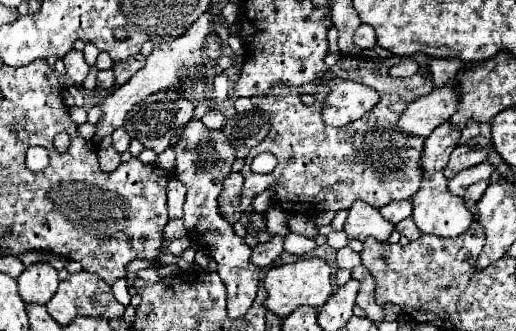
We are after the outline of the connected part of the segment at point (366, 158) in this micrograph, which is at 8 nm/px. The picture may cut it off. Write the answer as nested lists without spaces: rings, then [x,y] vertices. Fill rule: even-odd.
[[[414,53],[408,57],[392,55],[388,59],[342,55],[336,65],[328,69],[328,77],[368,85],[380,95],[376,107],[372,107],[362,119],[346,127],[332,127],[322,121],[322,107],[326,103],[326,95],[330,93],[326,81],[308,83],[308,93],[316,95],[314,105],[304,105],[300,101],[302,89],[286,89],[286,93],[274,91],[274,95],[252,97],[254,105],[268,115],[270,133],[258,147],[250,151],[250,155],[246,157],[246,165],[242,167],[242,175],[246,179],[242,189],[242,211],[250,213],[252,197],[268,187],[276,187],[274,201],[286,213],[340,211],[350,209],[358,199],[380,209],[392,201],[410,199],[422,183],[424,171],[420,167],[420,159],[426,139],[402,133],[398,129],[398,119],[414,99],[428,95],[434,87],[432,75],[426,67],[426,59],[428,57],[424,53]],[[402,59],[414,59],[420,69],[406,79],[390,77],[388,69]],[[264,151],[276,155],[278,159],[278,165],[270,175],[260,175],[250,169],[252,159]]]

